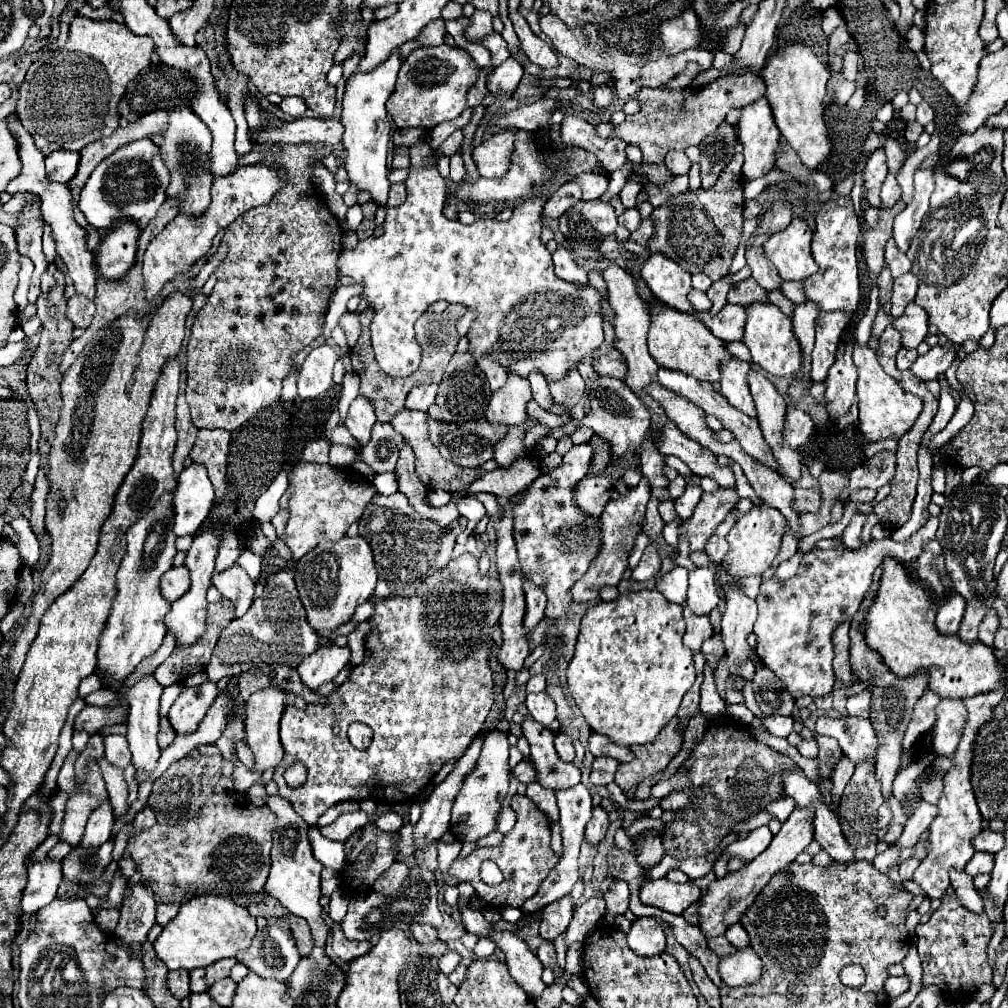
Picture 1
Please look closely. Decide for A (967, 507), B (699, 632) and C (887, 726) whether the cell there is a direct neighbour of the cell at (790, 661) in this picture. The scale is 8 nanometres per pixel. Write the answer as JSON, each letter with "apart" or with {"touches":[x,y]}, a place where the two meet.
{"A":{"touches":[937,527]},"B":"apart","C":{"touches":[859,607]}}

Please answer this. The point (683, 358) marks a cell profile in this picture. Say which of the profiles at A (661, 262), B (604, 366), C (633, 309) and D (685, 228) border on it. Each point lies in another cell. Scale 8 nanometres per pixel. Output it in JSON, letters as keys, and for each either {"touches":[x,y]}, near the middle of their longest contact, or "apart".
{"A":{"touches":[672,308]},"B":"apart","C":{"touches":[646,341]},"D":"apart"}

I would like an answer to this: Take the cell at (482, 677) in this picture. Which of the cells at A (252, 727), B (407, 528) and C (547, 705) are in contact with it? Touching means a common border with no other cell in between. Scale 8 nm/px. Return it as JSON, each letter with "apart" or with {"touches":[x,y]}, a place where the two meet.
{"A":{"touches":[280,738]},"B":{"touches":[418,586]},"C":"apart"}

